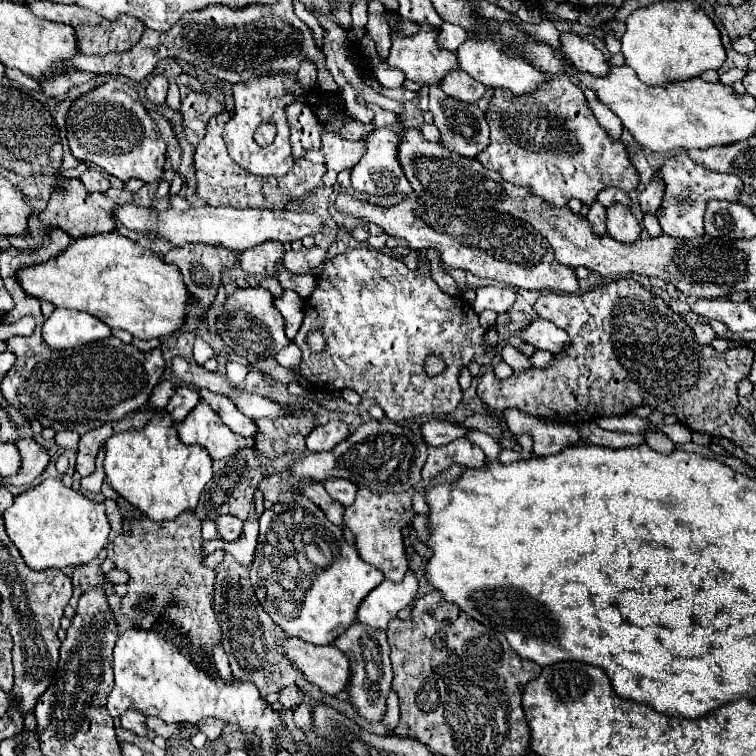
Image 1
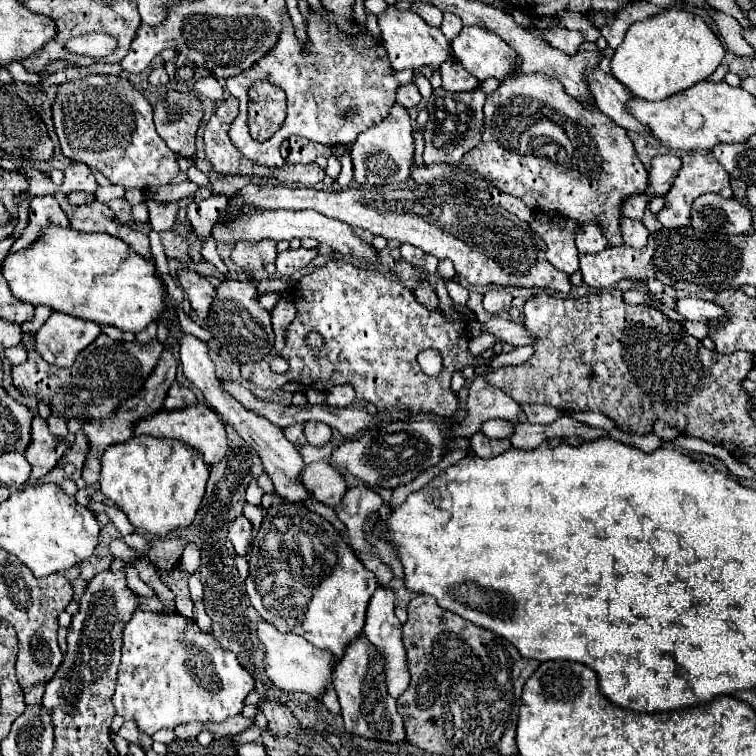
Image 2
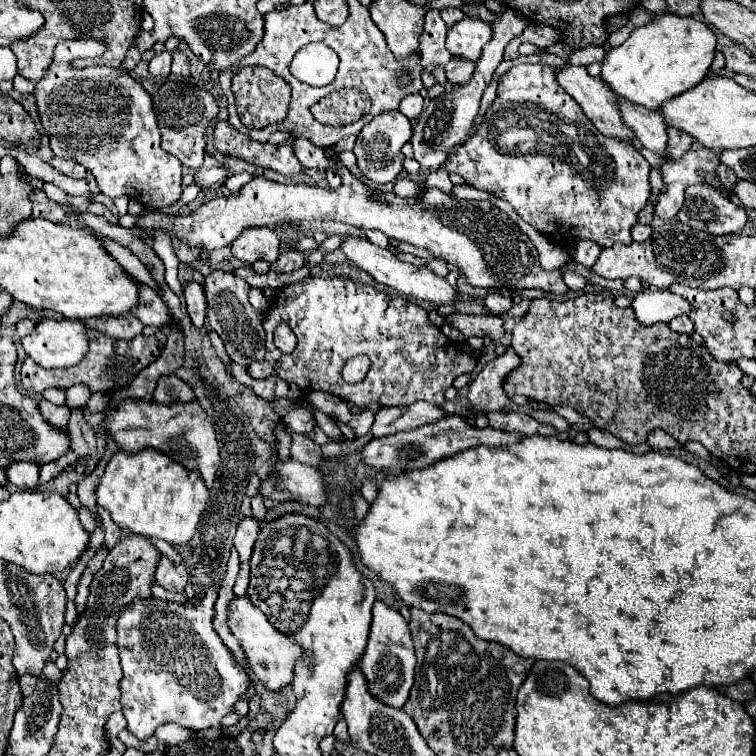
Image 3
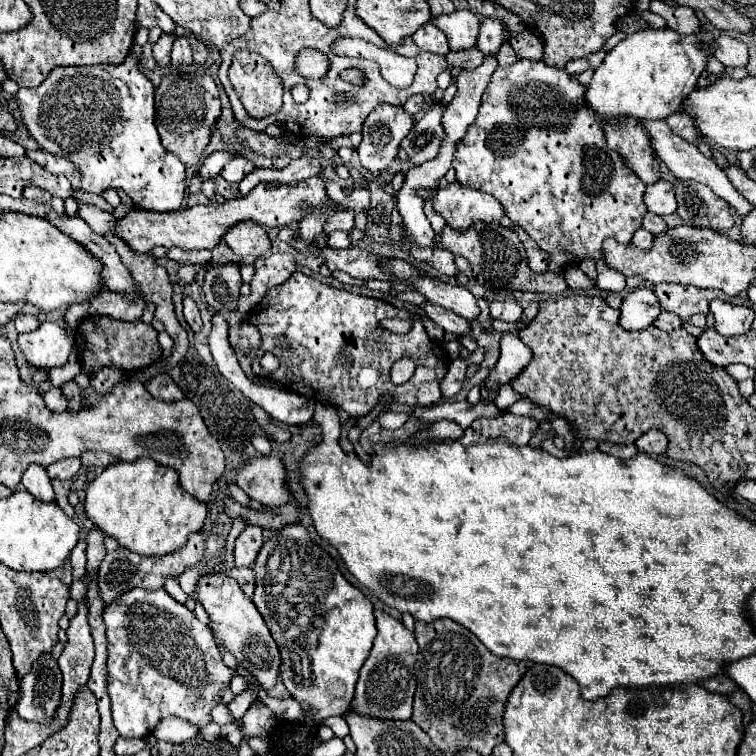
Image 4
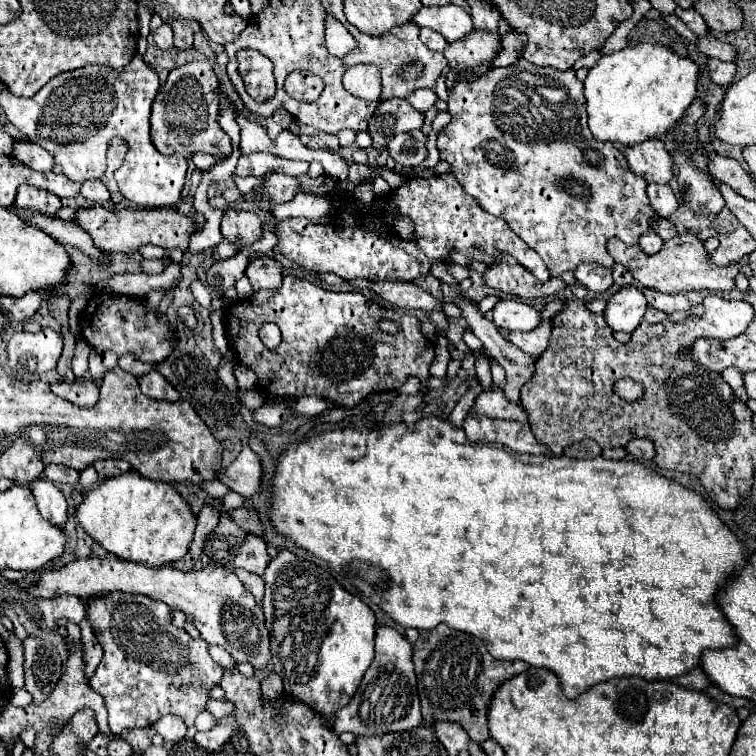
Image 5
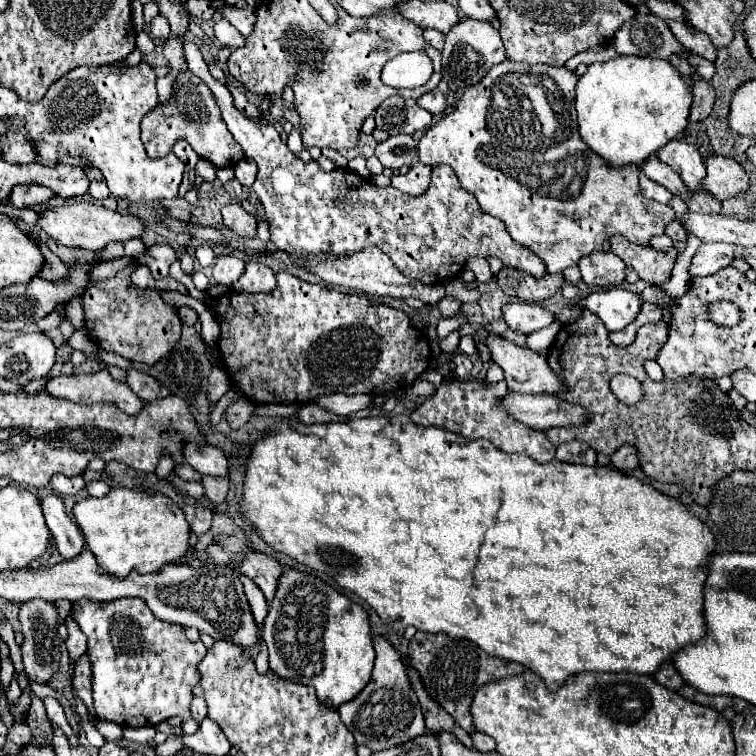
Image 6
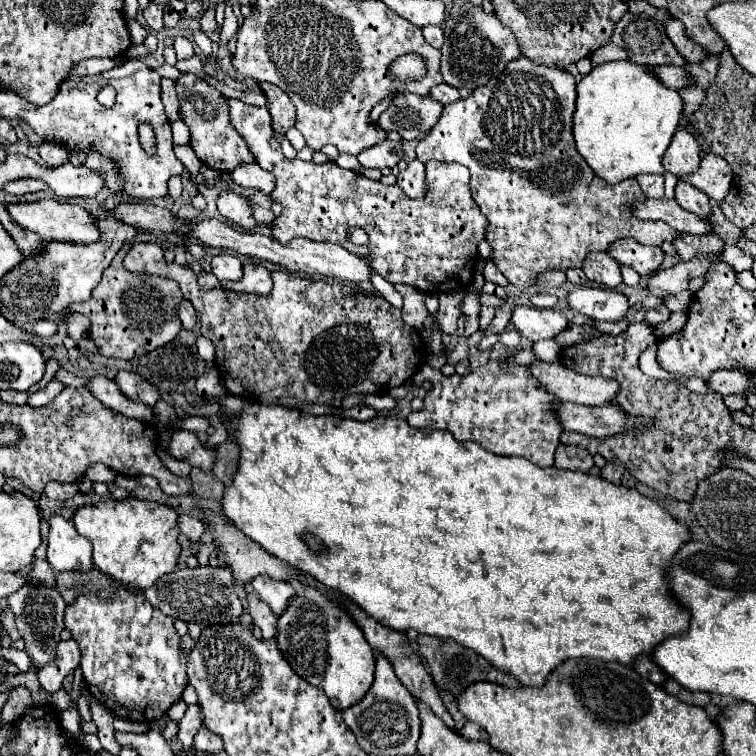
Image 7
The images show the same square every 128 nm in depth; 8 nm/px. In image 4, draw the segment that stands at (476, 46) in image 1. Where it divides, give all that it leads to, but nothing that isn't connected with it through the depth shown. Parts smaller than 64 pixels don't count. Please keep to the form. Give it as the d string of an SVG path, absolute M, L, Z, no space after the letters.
M456 10L448 16L434 18L434 24L446 34L450 50L472 50L480 32L480 20L470 10Z

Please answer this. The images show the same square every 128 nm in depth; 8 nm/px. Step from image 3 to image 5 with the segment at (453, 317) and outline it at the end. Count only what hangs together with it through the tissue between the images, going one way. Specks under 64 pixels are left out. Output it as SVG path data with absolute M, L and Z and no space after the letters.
M372 282L372 290L404 310L420 310L424 314L442 312L442 302L410 282Z

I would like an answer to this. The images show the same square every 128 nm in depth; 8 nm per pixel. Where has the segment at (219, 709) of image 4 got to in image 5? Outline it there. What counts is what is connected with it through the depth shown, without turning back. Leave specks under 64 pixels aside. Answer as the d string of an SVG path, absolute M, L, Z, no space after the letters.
M204 710L198 718L196 718L196 728L198 730L212 730L212 726L216 726L218 724L218 720L216 720L216 716L214 714L210 714L208 710Z

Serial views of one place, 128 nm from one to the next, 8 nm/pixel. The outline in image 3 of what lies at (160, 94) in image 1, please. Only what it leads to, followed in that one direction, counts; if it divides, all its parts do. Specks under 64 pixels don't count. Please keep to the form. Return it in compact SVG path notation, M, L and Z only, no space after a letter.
M168 52L156 54L156 56L150 60L150 74L152 74L152 76L168 78L168 76L170 76L170 64L172 64L172 56L170 56Z

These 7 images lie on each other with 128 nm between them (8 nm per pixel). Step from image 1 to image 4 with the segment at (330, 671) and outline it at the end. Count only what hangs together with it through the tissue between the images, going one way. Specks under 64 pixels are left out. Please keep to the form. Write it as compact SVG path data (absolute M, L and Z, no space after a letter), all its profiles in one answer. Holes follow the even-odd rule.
M226 572L204 574L200 576L192 598L200 600L208 612L216 640L220 640L236 656L236 660L258 678L264 690L270 690L276 684L280 672L280 650L276 648L276 642L266 622L262 620L262 614L256 610L254 602L242 594L236 580ZM232 722L228 726L222 726L222 738L226 738L226 740L230 740L230 742L236 744L236 742L242 740L242 730L238 728L236 722Z

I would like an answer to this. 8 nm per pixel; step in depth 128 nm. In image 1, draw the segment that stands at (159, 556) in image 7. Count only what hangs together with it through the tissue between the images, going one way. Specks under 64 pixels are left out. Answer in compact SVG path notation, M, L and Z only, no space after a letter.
M158 410L142 430L112 434L106 440L104 470L106 480L110 480L112 488L124 500L150 520L164 522L174 520L178 514L198 504L202 488L212 478L212 458L208 450L200 446L186 446L178 438L172 416L168 416L166 410Z

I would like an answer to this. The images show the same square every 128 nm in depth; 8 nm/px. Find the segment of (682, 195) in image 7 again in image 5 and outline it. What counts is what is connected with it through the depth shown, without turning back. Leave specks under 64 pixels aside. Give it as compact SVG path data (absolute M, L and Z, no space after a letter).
M660 138L624 148L624 158L628 160L630 170L642 176L648 184L668 184L674 176L672 156Z

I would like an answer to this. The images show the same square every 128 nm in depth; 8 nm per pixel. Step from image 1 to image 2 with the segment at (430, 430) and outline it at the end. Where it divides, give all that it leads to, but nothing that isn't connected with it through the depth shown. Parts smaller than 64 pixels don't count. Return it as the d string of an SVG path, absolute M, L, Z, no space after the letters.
M478 376L470 386L468 394L468 416L456 428L458 438L470 438L474 432L480 430L480 424L490 418L504 418L504 420L518 420L522 414L522 406L512 402L508 394L498 388L486 384L484 376Z

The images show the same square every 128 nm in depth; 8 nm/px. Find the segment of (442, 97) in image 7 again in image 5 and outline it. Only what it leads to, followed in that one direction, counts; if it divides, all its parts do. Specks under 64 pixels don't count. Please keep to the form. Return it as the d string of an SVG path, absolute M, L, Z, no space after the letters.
M416 90L416 92L412 92L406 100L408 100L416 110L426 112L426 110L430 110L430 108L436 104L436 94L434 94L434 90Z

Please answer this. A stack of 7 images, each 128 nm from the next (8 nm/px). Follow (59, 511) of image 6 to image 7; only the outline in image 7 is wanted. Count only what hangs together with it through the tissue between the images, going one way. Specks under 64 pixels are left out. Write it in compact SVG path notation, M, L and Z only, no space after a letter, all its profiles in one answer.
M60 514L48 518L48 562L54 570L90 570L92 562L92 544L88 538L80 536L74 524Z

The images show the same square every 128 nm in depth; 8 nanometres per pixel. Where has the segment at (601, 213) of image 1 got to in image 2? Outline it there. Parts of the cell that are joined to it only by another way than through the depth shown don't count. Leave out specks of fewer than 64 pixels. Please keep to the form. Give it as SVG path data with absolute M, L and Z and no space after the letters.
M590 220L576 234L576 248L580 254L584 252L600 252L608 246L608 238L604 236L604 226L600 220Z

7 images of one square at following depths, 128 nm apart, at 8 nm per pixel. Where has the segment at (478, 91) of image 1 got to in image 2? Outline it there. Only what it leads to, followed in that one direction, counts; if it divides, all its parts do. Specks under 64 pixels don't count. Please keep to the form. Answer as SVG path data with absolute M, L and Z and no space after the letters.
M454 58L446 60L440 72L442 72L442 88L448 92L472 92L480 86L480 82L470 72L466 72Z

